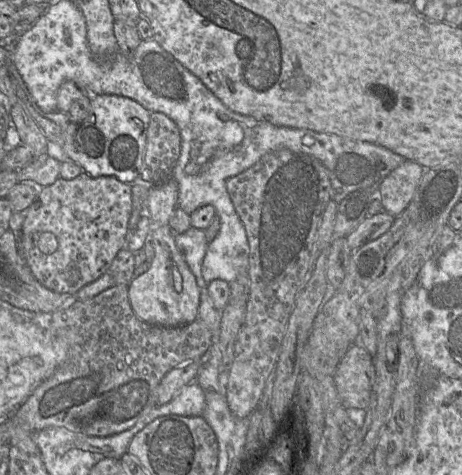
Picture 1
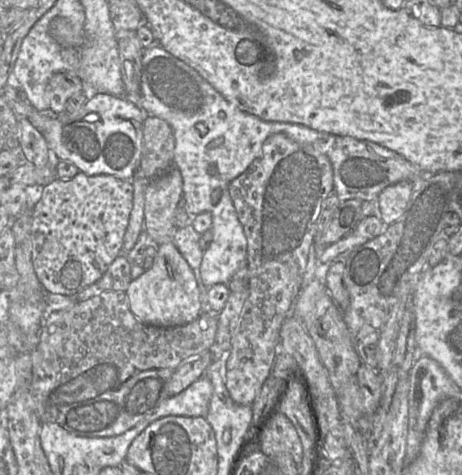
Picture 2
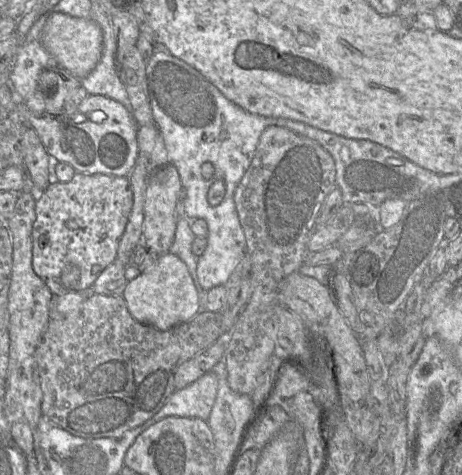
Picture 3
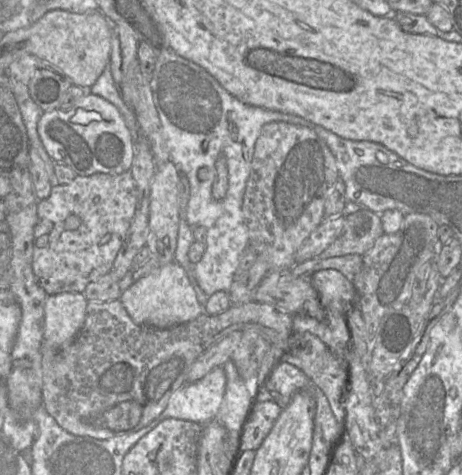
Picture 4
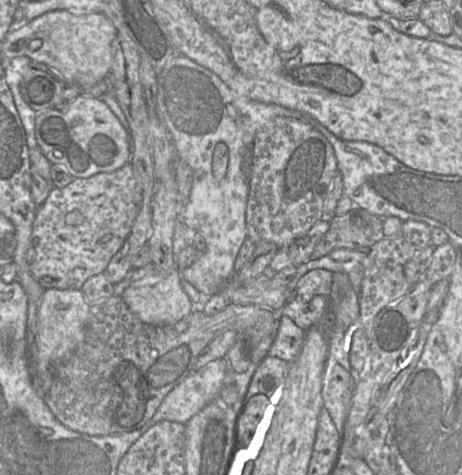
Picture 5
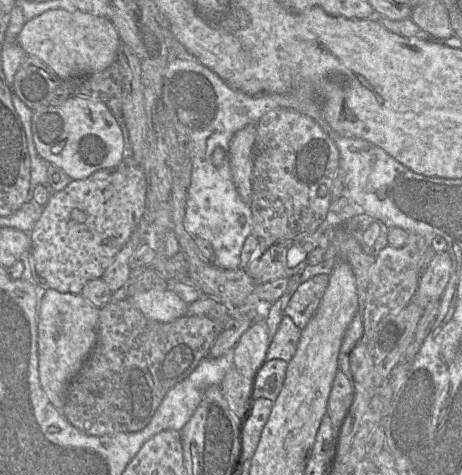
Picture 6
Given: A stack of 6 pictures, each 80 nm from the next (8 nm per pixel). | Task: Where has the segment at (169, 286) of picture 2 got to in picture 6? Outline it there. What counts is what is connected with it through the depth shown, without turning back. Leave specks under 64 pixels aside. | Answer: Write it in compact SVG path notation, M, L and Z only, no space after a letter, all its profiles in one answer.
M168 289L139 292L129 300L147 319L157 322L172 322L185 316L188 306Z

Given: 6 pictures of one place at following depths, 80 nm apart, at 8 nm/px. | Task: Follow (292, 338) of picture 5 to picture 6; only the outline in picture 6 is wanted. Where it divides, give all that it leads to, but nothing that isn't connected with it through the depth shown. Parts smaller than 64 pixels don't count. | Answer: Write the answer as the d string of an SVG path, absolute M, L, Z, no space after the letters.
M284 315L270 341L265 360L281 359L289 362L296 352L301 332L302 329L289 316Z

